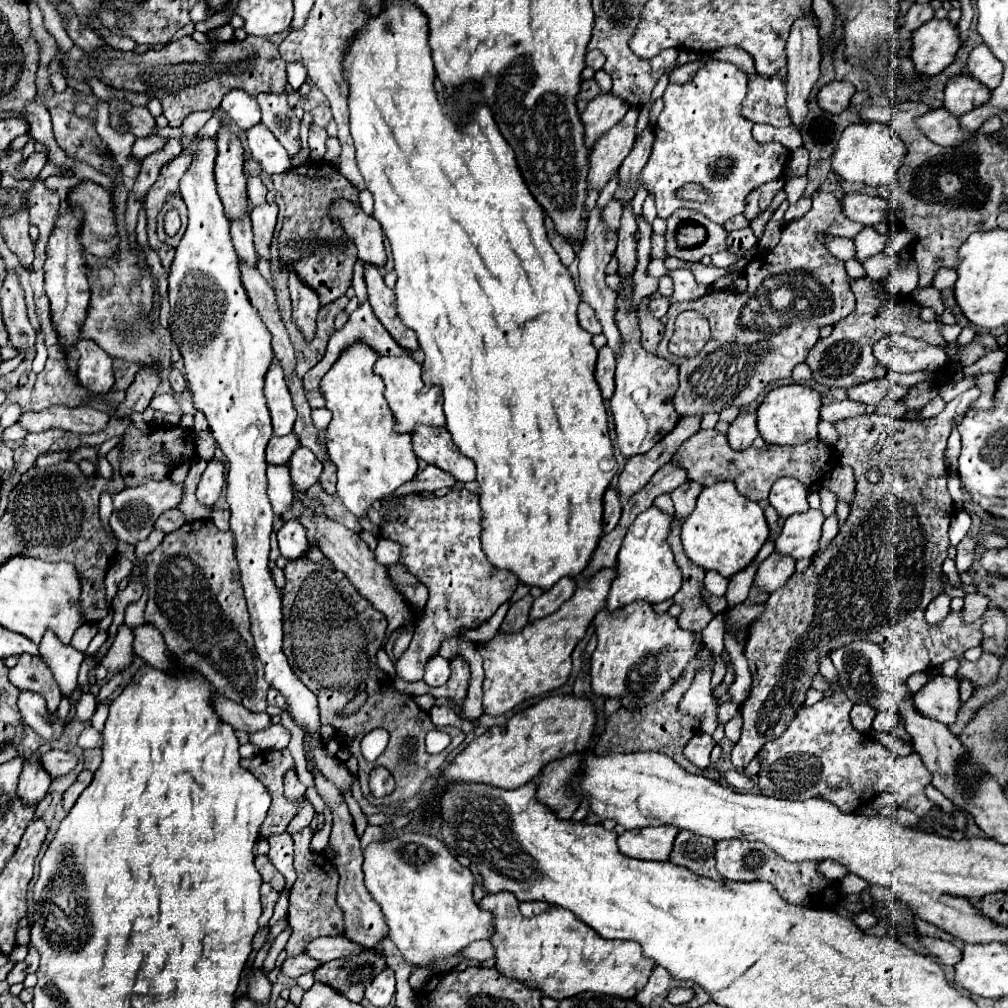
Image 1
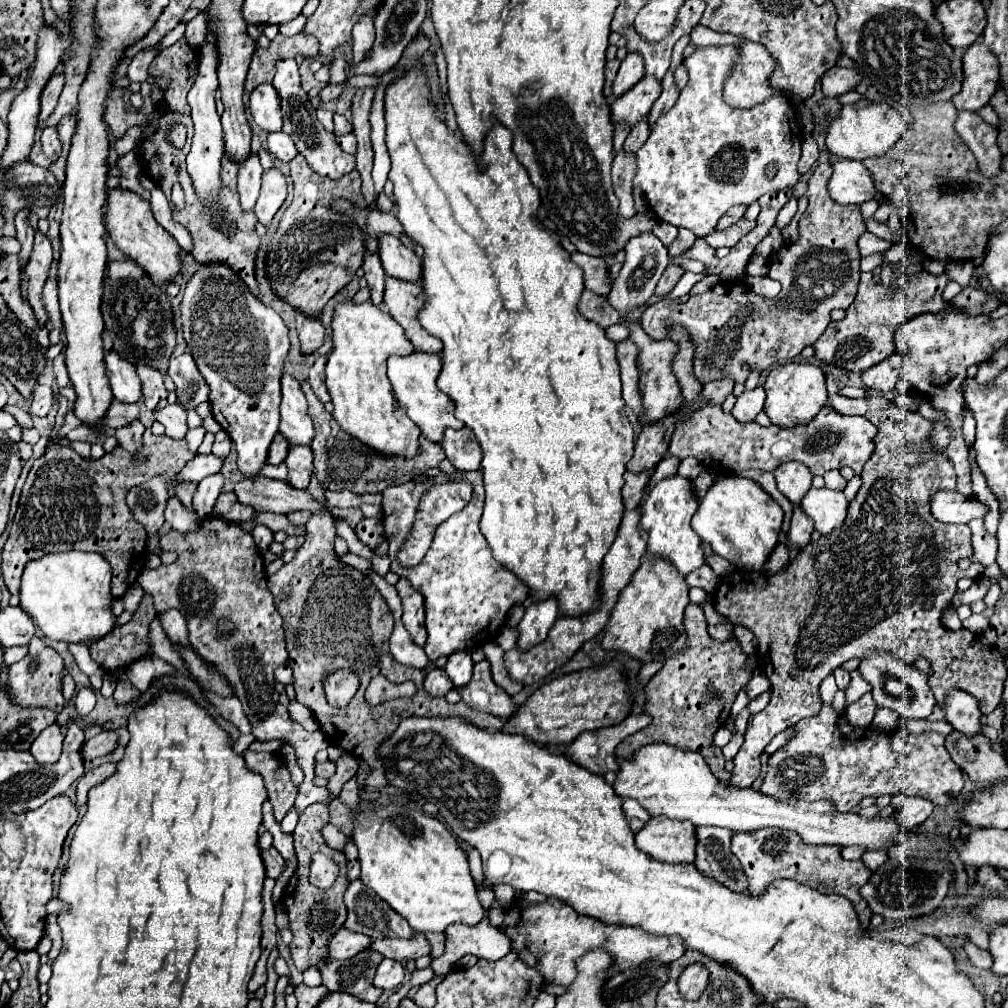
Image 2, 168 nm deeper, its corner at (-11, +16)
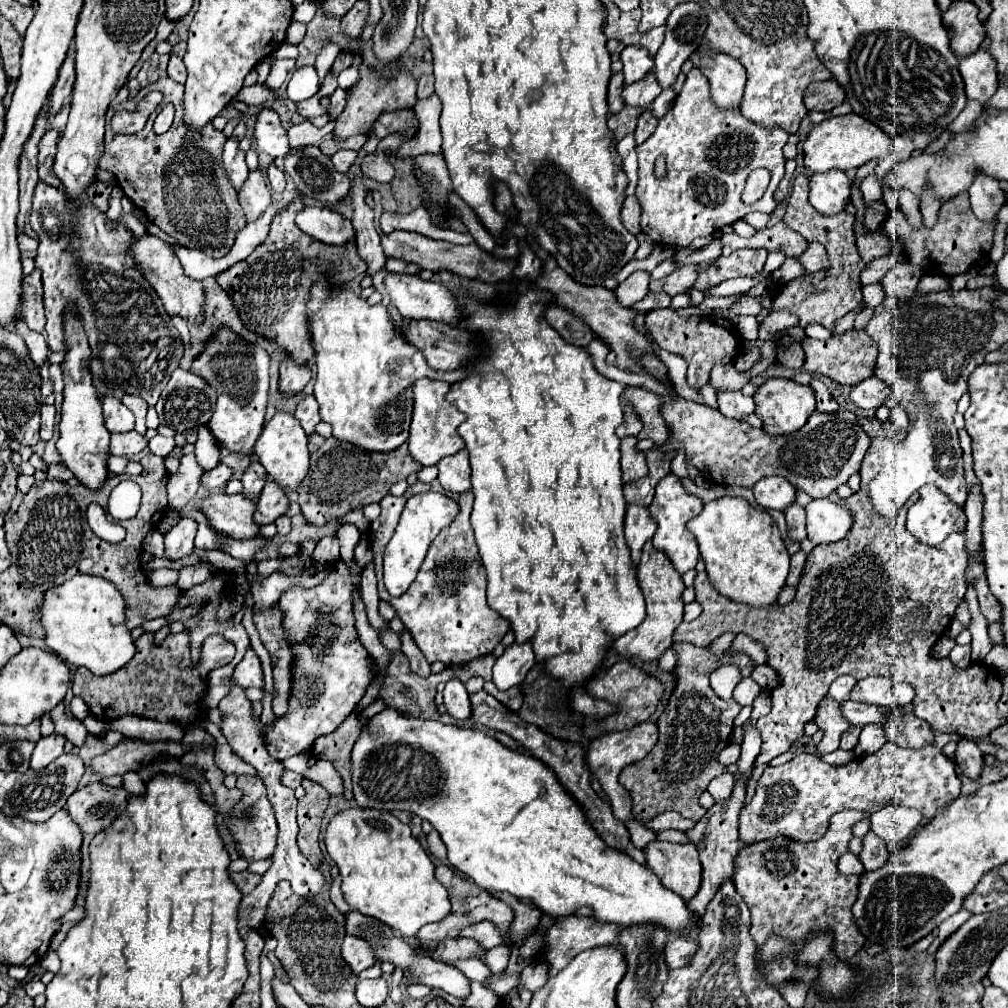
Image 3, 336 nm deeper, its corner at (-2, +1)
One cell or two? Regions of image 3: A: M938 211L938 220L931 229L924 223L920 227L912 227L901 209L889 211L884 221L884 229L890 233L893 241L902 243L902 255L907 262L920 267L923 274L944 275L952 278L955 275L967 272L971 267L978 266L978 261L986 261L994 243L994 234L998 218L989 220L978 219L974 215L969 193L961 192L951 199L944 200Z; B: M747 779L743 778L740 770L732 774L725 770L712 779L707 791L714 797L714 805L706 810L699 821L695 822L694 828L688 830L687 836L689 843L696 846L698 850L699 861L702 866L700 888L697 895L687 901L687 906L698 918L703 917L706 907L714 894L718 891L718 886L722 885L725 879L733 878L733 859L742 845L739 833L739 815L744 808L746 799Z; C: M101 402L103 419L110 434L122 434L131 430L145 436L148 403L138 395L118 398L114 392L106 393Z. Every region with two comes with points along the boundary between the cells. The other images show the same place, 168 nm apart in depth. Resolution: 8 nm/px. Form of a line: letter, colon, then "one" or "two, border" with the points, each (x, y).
A: one
B: two, border (733, 774), (734, 784), (731, 788), (731, 793), (725, 799), (715, 801)
C: two, border (121, 398), (121, 402), (134, 416), (135, 429)

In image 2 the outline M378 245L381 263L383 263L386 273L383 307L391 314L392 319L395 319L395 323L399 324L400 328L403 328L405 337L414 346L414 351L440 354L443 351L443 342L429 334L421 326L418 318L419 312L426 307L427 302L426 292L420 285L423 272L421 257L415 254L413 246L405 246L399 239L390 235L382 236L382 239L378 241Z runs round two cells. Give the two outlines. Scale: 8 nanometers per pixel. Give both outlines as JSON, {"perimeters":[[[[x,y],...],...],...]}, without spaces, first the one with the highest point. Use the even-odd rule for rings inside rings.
{"perimeters":[[[[390,235],[382,236],[378,245],[386,277],[420,285],[423,272],[422,259],[415,254],[413,246],[405,246],[399,239]]],[[[386,277],[383,307],[395,323],[403,328],[405,337],[411,341],[414,351],[440,354],[443,342],[421,326],[419,312],[426,307],[427,295],[422,285]]]]}

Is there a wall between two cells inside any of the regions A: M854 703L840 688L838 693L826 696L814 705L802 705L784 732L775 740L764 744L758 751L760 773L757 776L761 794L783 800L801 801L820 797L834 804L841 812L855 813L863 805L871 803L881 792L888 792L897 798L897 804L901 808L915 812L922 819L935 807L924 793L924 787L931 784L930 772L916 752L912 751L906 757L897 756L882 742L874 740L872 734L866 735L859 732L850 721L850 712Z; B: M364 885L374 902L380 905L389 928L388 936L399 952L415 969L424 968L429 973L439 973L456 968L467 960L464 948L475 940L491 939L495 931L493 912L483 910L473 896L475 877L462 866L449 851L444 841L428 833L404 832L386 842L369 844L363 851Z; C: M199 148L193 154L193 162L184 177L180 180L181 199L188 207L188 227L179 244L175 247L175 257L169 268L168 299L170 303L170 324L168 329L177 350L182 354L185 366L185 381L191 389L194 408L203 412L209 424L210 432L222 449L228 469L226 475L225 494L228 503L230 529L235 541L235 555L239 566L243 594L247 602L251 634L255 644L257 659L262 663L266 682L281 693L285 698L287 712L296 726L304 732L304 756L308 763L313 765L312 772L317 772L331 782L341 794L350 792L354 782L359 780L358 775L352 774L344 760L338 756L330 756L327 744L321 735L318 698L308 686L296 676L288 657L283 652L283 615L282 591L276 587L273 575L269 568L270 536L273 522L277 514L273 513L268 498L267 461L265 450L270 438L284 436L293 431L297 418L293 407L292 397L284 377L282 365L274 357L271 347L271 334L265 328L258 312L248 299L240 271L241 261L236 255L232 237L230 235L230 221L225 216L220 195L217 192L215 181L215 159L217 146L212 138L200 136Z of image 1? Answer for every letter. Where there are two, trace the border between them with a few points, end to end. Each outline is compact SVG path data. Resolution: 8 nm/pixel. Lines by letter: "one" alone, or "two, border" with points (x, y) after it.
A: one
B: one
C: two, border (275, 357), (269, 363), (264, 373), (262, 386), (262, 393), (270, 414), (273, 434)

